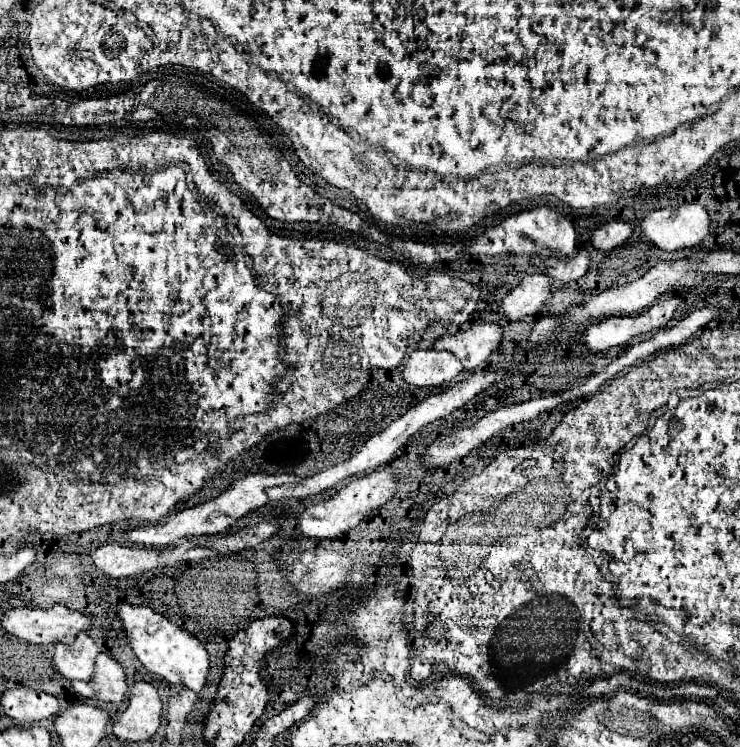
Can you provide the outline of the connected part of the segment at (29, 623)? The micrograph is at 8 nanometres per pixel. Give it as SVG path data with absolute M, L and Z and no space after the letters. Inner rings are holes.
M53 605L49 609L17 607L1 617L1 627L29 643L63 641L71 645L77 633L89 629L89 619L65 605Z

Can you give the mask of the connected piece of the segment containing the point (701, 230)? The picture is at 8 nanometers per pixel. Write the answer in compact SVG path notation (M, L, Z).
M701 205L649 211L641 221L641 233L661 251L681 251L699 245L709 235L709 215Z

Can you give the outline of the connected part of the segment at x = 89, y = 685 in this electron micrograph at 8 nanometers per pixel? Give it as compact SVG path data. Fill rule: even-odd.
M99 653L99 657L95 659L95 675L91 677L91 681L73 681L71 689L77 697L121 703L127 693L127 681L123 667L107 653Z

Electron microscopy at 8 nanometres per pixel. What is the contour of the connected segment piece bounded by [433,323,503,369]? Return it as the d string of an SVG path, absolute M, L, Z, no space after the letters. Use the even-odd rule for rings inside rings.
M481 323L455 335L439 337L433 343L433 349L453 353L465 369L477 369L499 347L501 333L503 331L497 323Z

